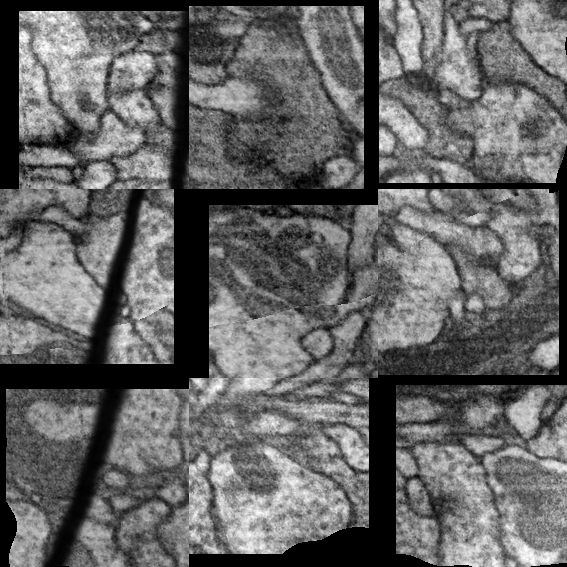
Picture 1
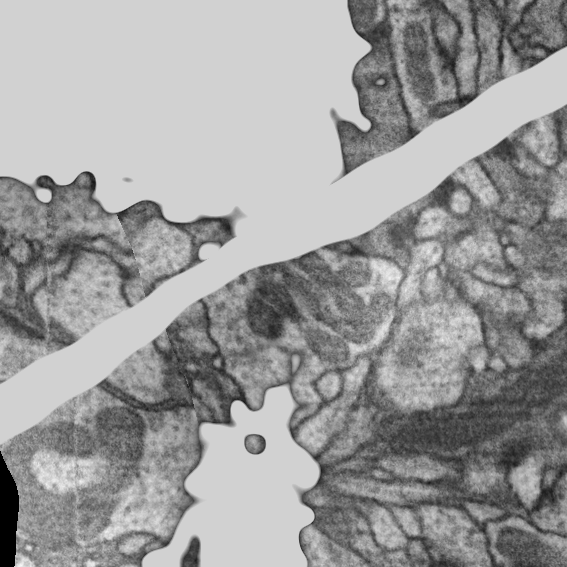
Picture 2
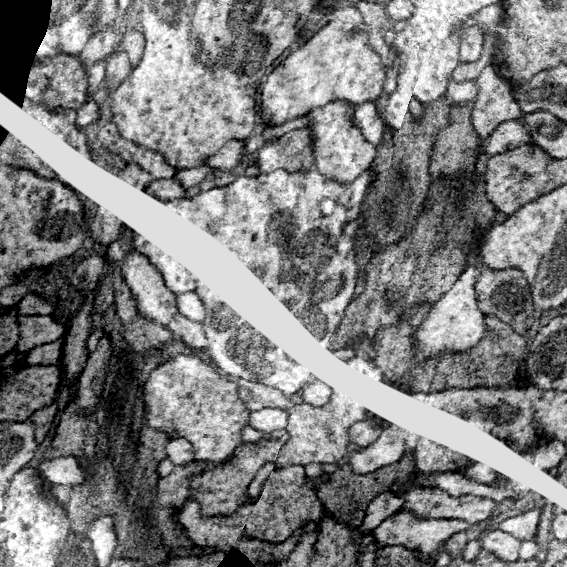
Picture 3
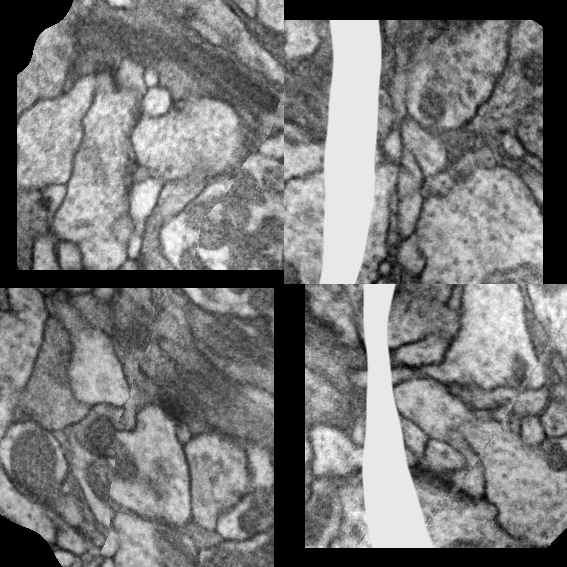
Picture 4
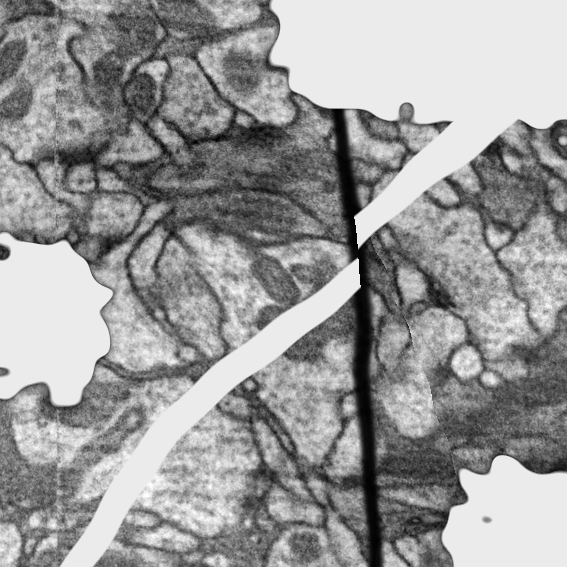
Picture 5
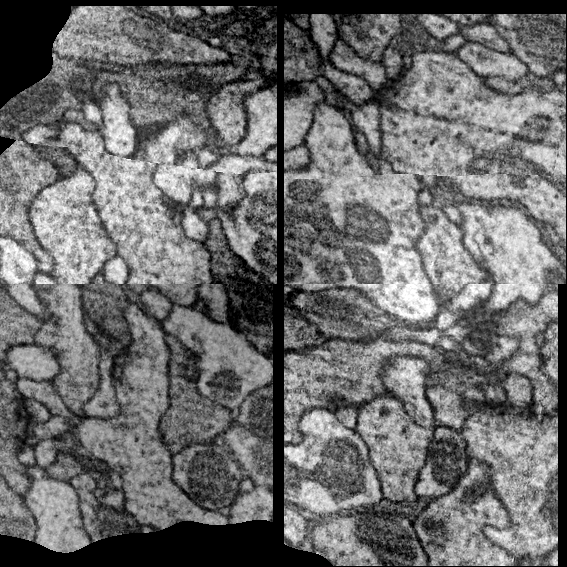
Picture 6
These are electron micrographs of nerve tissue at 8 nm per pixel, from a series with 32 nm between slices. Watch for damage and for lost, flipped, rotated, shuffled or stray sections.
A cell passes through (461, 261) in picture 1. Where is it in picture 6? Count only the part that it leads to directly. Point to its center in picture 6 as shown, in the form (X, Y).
(76, 115)

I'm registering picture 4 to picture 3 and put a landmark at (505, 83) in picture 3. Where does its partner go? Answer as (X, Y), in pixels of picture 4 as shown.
(348, 475)

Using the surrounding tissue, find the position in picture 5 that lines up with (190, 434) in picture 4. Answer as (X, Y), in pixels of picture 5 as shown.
(236, 122)

